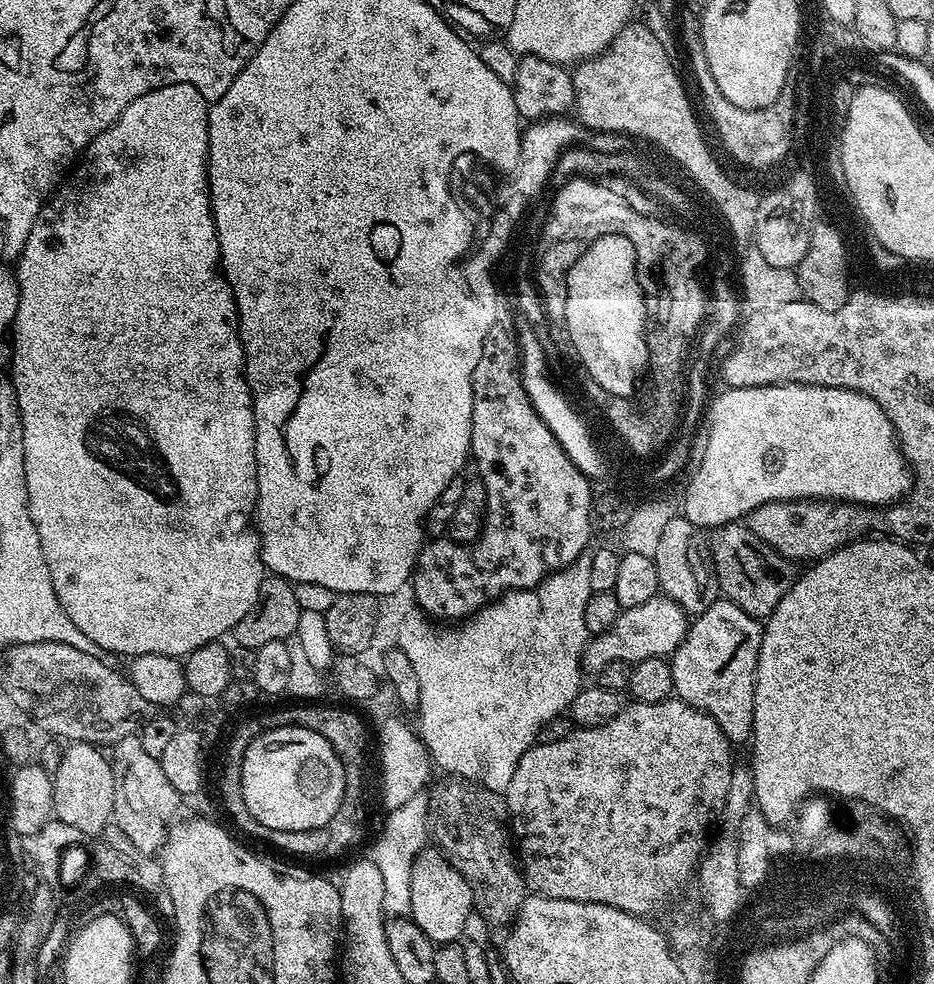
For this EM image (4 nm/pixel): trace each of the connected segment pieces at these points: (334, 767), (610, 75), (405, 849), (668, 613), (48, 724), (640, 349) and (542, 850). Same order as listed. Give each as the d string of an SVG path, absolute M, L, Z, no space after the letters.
M295 724L285 728L265 728L262 734L255 736L244 751L240 777L246 810L250 810L262 826L270 826L270 830L306 831L326 827L342 802L346 786L344 763L331 742L322 738L322 734L314 734L309 728L297 728Z
M630 22L605 52L591 60L581 60L571 69L572 89L576 95L575 115L585 129L621 132L624 136L649 140L669 156L669 161L691 168L696 180L704 180L708 188L716 188L716 184L720 184L720 180L716 180L716 168L712 168L708 156L704 156L709 145L696 125L688 92L672 59L643 22Z
M419 794L406 802L404 806L389 811L384 817L384 825L380 828L380 837L376 840L370 852L370 859L378 866L382 874L384 895L384 910L389 917L407 917L410 908L410 874L418 854L430 840L428 827L428 806L430 800L427 795Z
M663 594L650 598L650 602L642 602L642 606L623 609L610 630L597 632L589 639L588 645L584 647L583 671L595 674L610 662L634 665L655 656L671 657L677 646L684 641L689 623L689 613Z
M42 642L15 644L5 651L3 657L8 661L8 678L6 678L6 680L8 680L8 688L10 688L12 696L14 696L14 700L16 700L20 706L24 706L26 710L30 710L30 712L36 714L40 731L45 735L50 734L58 738L64 738L66 742L111 746L121 741L122 738L135 735L141 725L158 714L156 704L147 702L146 698L134 688L134 684L130 682L125 673L120 672L120 674L118 674L110 665L103 661L105 660L103 657L88 654L86 651L78 650L77 647L70 646L68 643Z
M610 234L591 241L581 251L578 262L568 275L566 290L566 326L572 339L572 352L588 373L589 381L597 379L614 392L636 394L633 376L644 363L644 344L640 335L646 329L646 292L637 275L635 246L622 234Z
M669 698L662 702L628 702L610 722L602 722L589 728L573 727L572 732L557 740L537 742L522 754L518 766L514 766L514 778L502 795L508 805L510 831L518 849L518 860L522 865L524 882L529 893L546 898L562 898L570 902L594 902L620 908L632 916L652 918L655 912L663 913L670 906L673 895L688 877L693 866L698 866L706 851L706 830L717 823L726 803L726 790L730 790L730 774L734 767L733 745L722 734L718 722L702 710L690 706L679 698Z

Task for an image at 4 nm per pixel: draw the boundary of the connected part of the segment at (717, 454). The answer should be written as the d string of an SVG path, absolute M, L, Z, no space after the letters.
M809 384L725 387L723 391L721 396L711 397L706 412L712 420L712 440L708 440L704 468L700 468L696 480L689 476L686 480L682 515L697 530L735 524L758 506L779 500L834 500L887 506L904 499L912 491L912 469L900 450L896 429L874 398L841 388Z

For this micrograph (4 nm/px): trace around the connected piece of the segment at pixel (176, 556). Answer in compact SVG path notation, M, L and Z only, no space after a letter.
M171 84L150 90L142 94L142 98L134 98L120 117L112 123L105 132L98 134L88 143L74 171L57 187L50 199L41 207L38 218L30 230L20 252L18 263L14 268L16 283L20 285L20 301L16 317L12 320L10 329L10 379L16 405L20 411L22 426L22 446L24 447L24 469L26 470L26 490L28 491L28 509L34 522L34 530L38 530L38 538L42 542L42 554L46 558L46 566L50 570L50 578L54 582L54 594L66 610L70 622L90 638L90 642L98 642L101 653L117 652L120 656L131 658L142 654L166 654L183 658L188 656L198 646L215 644L225 639L224 635L231 633L250 614L254 602L258 602L258 586L262 586L266 569L260 556L260 533L252 523L256 506L256 491L258 490L258 474L256 473L256 431L254 430L254 410L252 409L252 392L244 379L244 346L240 342L236 303L230 286L225 282L220 270L220 247L216 223L212 217L212 199L208 193L208 109L209 101L194 90L189 84Z

